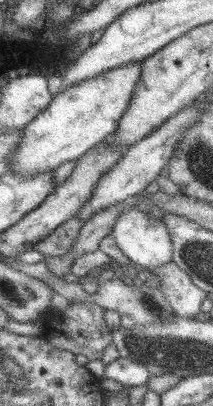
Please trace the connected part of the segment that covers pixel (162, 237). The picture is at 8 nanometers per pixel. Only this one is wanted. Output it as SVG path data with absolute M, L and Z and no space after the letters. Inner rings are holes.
M135 205L129 207L119 217L111 234L116 238L123 252L137 265L137 268L149 271L154 267L166 265L174 259L174 240L165 220L161 221L149 213L143 213Z

